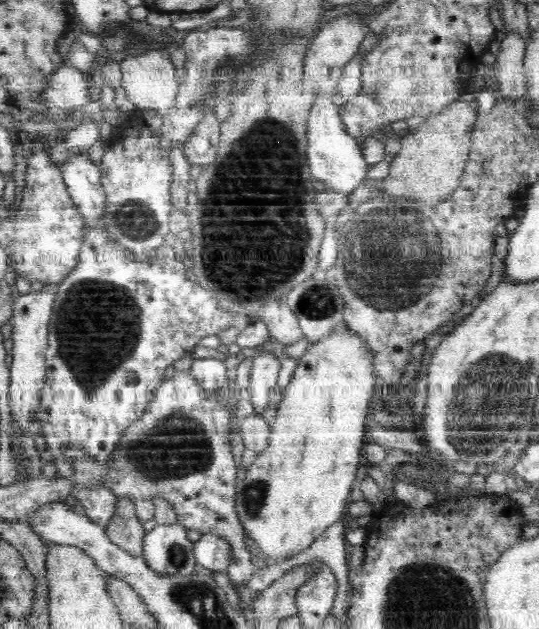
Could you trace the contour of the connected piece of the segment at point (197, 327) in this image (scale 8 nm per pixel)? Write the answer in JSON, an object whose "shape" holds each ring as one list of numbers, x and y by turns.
{"shape":[[70,155,68,161,61,167,63,174,63,181,68,189,68,194,71,197,72,202,78,205,84,221,88,223,84,227,84,237,83,247,80,251,80,256,78,256,78,263,76,269,72,271,68,277,65,277,58,286,58,291,56,292,56,297,53,303,53,310,51,318,49,319,49,331,48,331,48,347,45,348,44,359,45,359,45,375,43,376,43,386,40,393,39,406,34,410,34,420,39,420,41,423,42,436,45,439,45,445,47,450,50,451,54,462,57,467,57,474,55,477,64,478,65,481,70,481,74,473,74,464,72,460,68,460,64,456,64,447,70,443,74,443,74,450,80,450,81,457,80,460,84,462,96,463,101,465,101,467,108,467,110,461,112,461,112,455,114,451,120,447,120,439,124,437,124,433,128,430,128,427,132,423,136,423,142,415,146,414,147,405,154,399,154,391,156,388,164,381,163,375,167,367,170,367,174,361,180,361,184,359,188,353,193,351,193,348,200,343,203,337,208,337,208,335,216,335,220,331,226,331,228,327,239,326,242,320,238,318,231,317,231,313,225,313,224,309,220,309,218,306,216,297,213,297,212,293,208,290,200,287,198,285,196,277,194,277,194,272,192,269,186,268,182,262,176,261,175,252,173,247,162,245,155,253,152,253,148,262,134,262,132,260,132,254,128,250,124,250,118,241,113,241,107,237,107,231,103,229,103,223,100,221,102,213,104,213,105,199,104,189,101,185,101,169,98,165,92,163,89,158,90,155]]}

